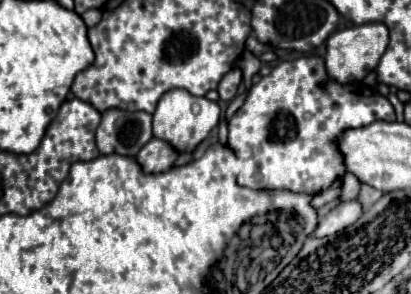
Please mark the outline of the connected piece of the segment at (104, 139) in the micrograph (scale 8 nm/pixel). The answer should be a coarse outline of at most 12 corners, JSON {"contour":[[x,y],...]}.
{"contour":[[108,109],[100,153],[134,157],[152,139],[152,115]]}

